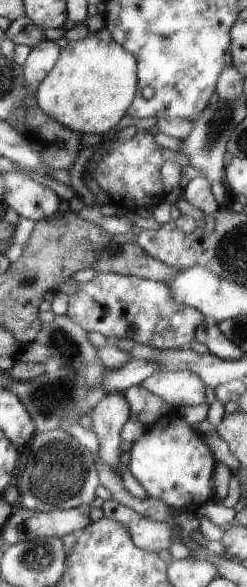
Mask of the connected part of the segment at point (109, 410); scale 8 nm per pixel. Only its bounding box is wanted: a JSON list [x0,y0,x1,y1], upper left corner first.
[89,392,129,474]

